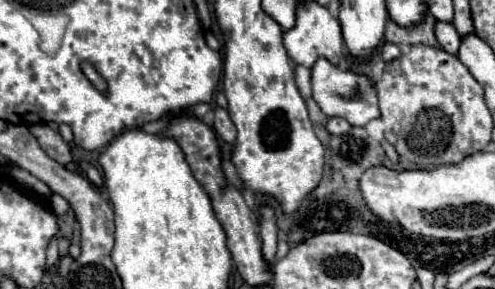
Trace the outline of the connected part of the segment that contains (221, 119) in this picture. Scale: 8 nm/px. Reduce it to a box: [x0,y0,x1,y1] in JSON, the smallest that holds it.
[213,107,237,145]

